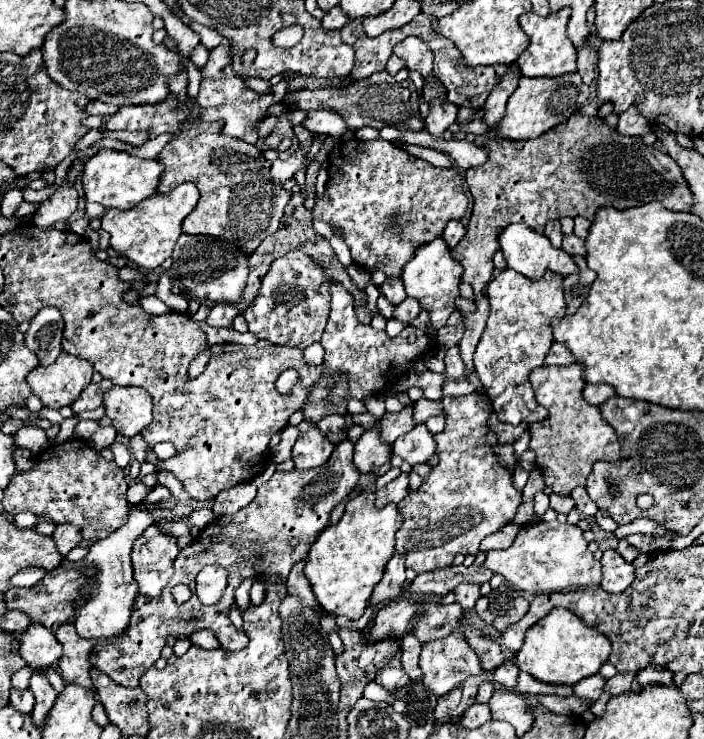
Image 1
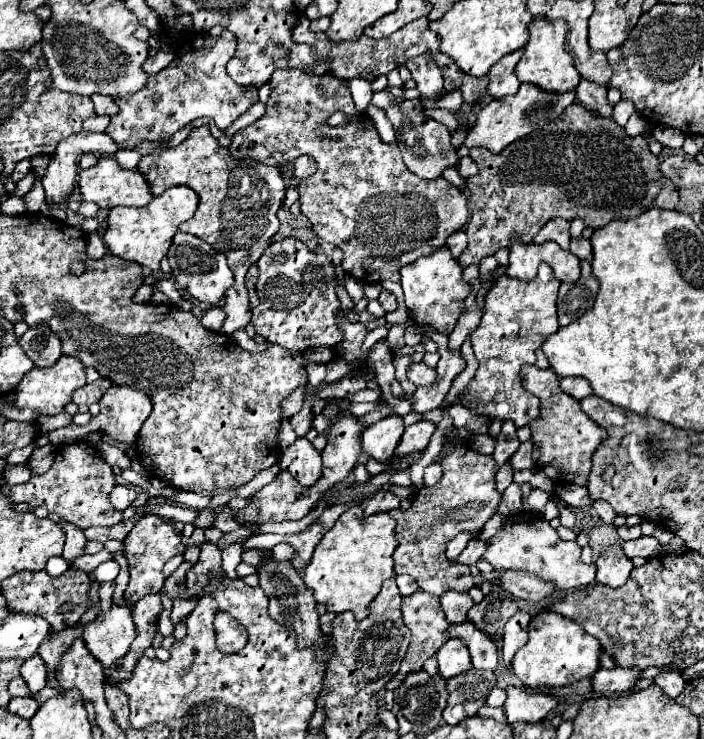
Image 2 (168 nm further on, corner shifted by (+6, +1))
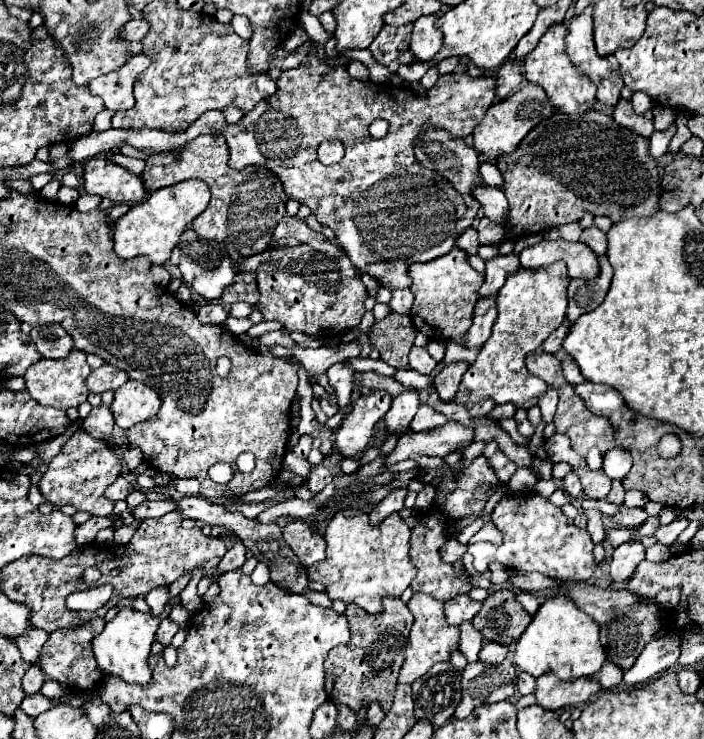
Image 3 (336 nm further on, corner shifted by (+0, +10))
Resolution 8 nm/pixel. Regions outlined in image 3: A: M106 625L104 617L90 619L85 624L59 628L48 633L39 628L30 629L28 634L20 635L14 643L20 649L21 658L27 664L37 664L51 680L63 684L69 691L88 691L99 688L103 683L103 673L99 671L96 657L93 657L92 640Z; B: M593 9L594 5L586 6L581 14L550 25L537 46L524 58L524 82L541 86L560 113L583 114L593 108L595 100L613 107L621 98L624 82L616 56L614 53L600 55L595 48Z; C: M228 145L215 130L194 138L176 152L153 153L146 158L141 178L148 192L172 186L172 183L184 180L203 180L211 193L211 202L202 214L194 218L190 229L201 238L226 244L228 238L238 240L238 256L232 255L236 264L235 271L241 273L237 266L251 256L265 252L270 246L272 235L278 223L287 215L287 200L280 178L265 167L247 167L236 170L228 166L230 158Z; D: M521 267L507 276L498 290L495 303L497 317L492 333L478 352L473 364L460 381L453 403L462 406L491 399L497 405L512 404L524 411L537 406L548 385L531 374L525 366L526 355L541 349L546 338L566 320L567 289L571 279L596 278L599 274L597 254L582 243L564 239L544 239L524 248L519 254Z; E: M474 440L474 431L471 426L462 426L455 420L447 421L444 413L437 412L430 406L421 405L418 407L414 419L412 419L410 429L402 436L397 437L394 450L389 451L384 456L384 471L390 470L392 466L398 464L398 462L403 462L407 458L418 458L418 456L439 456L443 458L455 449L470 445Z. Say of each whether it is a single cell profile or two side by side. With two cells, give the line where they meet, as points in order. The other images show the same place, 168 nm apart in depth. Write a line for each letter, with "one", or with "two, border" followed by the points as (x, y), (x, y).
A: two, border (49, 633), (42, 646), (38, 659), (39, 662)
B: two, border (563, 23), (566, 29), (565, 51), (569, 60), (595, 85), (597, 99)
C: one
D: two, border (521, 267), (536, 269), (553, 261), (561, 260), (571, 278)
E: two, border (447, 423), (427, 431), (416, 432), (409, 430)

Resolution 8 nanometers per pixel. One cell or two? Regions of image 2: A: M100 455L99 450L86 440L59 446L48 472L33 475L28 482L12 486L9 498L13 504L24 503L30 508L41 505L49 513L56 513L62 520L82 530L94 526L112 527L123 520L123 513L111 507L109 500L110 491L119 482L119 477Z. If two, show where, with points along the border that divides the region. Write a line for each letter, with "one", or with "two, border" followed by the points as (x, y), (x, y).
A: one

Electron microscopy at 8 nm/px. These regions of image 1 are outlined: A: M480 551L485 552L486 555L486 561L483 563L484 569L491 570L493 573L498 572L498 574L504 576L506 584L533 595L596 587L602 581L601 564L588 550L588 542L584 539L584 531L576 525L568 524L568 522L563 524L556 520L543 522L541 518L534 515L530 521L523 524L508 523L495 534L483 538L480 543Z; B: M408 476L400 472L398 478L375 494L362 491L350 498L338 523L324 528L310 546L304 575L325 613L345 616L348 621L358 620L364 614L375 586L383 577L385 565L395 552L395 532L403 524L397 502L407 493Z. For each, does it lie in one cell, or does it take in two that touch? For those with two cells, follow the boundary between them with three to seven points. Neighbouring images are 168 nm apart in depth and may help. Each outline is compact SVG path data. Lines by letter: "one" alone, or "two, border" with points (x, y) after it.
A: two, border (540, 521), (524, 527), (507, 548), (492, 549), (485, 553)
B: two, border (375, 494), (373, 503), (377, 506), (381, 507), (389, 501), (396, 503)

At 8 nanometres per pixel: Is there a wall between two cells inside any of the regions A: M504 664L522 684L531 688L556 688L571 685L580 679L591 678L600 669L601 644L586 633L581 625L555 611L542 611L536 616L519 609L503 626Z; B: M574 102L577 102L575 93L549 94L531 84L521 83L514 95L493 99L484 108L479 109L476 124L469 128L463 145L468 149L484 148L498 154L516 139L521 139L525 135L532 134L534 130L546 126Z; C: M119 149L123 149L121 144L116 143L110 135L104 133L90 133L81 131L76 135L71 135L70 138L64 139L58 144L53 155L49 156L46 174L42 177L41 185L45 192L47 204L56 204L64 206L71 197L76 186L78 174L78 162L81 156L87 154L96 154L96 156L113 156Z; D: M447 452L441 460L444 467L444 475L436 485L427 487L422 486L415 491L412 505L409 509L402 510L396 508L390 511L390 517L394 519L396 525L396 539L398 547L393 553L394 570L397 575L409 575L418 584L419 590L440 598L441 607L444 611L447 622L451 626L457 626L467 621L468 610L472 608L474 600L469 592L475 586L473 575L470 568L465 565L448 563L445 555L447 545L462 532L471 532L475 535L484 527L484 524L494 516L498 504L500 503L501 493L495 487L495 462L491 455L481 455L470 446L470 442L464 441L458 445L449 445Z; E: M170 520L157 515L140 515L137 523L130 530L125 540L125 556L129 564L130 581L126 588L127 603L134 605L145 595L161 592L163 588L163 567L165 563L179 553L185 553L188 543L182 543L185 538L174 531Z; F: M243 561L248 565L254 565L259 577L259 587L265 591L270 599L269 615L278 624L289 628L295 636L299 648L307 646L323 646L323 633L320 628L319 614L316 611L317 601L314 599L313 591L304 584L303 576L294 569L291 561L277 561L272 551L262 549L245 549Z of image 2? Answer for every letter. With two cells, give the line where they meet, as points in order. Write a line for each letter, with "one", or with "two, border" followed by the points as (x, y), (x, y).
A: two, border (533, 617), (528, 625), (526, 642), (511, 657), (510, 668)
B: one
C: one
D: two, border (468, 593), (449, 590), (439, 597)
E: one
F: one

